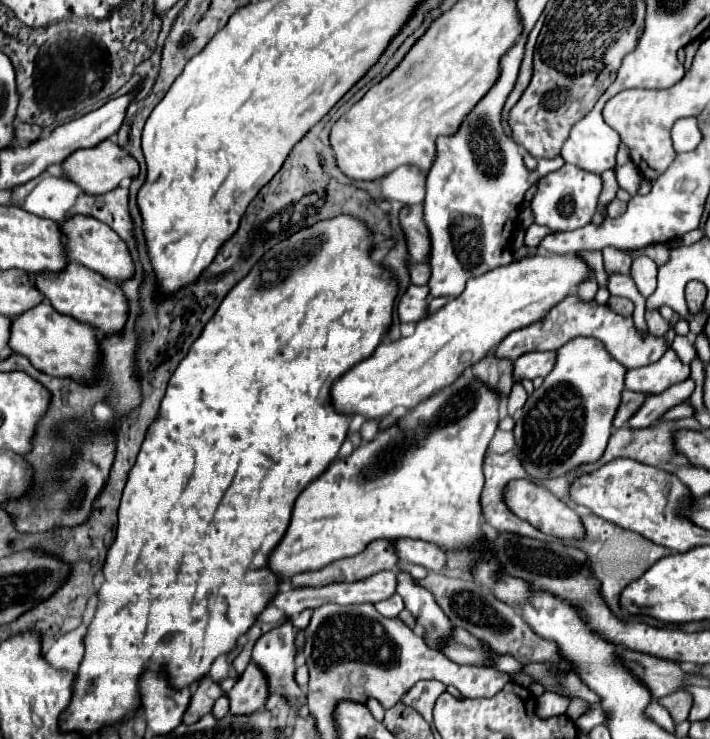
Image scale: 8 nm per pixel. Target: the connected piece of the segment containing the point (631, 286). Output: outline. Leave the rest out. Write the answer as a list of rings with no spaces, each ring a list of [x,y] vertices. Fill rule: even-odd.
[[[609,275],[609,293],[631,299],[635,303],[633,321],[635,321],[637,331],[639,333],[649,333],[647,323],[645,323],[645,297],[639,293],[633,279],[627,277],[627,275]]]

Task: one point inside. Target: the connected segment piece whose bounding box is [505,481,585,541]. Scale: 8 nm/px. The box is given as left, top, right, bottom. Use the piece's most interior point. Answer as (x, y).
(531, 502)

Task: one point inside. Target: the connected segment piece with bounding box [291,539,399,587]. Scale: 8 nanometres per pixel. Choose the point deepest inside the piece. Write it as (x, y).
(379, 555)

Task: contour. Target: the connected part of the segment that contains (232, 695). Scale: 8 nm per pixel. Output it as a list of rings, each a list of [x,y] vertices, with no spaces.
[[[249,663],[245,673],[237,679],[235,687],[227,695],[231,701],[229,713],[249,715],[251,711],[265,707],[271,693],[267,691],[267,679],[263,679],[263,671],[259,671],[255,663]]]

